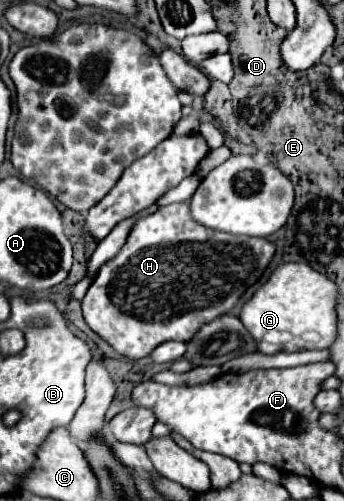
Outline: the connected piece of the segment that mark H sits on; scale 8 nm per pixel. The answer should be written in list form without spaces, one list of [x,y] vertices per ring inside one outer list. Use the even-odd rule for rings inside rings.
[[[188,203],[160,207],[156,213],[140,219],[128,235],[120,253],[106,261],[82,299],[82,313],[88,327],[98,333],[120,355],[142,359],[164,341],[188,341],[208,321],[228,313],[240,295],[258,281],[274,255],[274,245],[260,237],[238,237],[212,231],[190,217]]]

